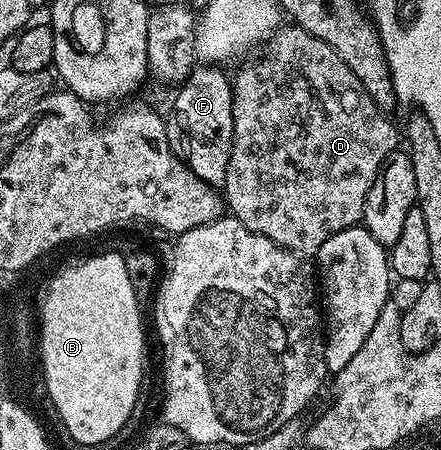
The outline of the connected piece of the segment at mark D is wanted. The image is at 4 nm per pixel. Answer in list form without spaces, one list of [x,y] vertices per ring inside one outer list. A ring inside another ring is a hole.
[[[295,26],[277,27],[271,36],[267,37],[264,53],[253,64],[248,64],[232,80],[232,109],[234,110],[234,138],[232,139],[232,153],[228,163],[228,177],[222,185],[222,195],[227,211],[246,230],[254,234],[262,234],[270,238],[278,246],[288,248],[297,254],[314,254],[334,234],[338,234],[347,228],[357,227],[364,219],[364,207],[366,206],[366,194],[370,186],[374,186],[376,175],[384,167],[384,159],[397,147],[396,132],[392,124],[387,120],[385,113],[370,98],[370,94],[358,82],[354,70],[342,62],[342,58],[322,38],[310,34],[305,28]]]

